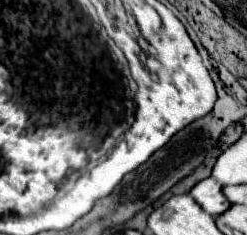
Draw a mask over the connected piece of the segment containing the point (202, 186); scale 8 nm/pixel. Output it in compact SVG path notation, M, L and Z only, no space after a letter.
M207 177L207 179L203 179L203 181L199 181L193 189L191 189L191 197L207 211L207 213L211 213L211 215L221 215L221 213L225 213L229 207L231 207L231 203L227 205L227 197L223 195L223 191L221 191L223 187L213 179L213 177Z

